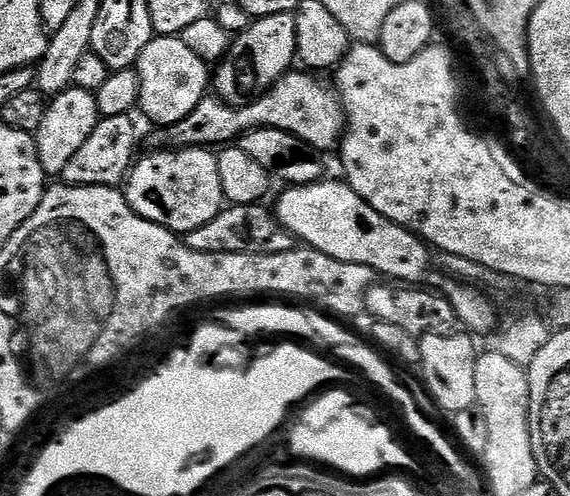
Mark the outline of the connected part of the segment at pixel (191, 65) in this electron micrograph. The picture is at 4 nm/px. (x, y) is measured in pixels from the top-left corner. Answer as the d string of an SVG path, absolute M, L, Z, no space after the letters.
M155 37L153 38L145 52L141 54L141 61L137 64L135 68L135 78L137 81L137 98L139 100L139 111L142 111L143 114L146 115L147 118L150 119L151 122L154 123L157 127L177 127L180 125L184 119L189 119L192 117L193 114L197 111L197 106L200 105L201 102L205 99L205 90L210 90L211 87L211 79L209 83L209 71L210 68L203 62L196 54L194 54L190 44L188 42L182 41L180 38L177 37Z

